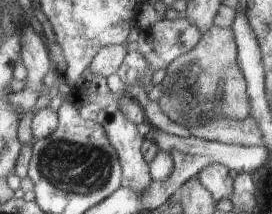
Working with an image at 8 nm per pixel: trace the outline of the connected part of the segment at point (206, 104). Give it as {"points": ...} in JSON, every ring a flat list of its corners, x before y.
{"points":[[212,26,189,52,167,65,161,82,163,93,158,99,162,111,184,127,207,122,212,118,243,120,250,116,251,105,244,74,237,62,238,48,230,27]]}

